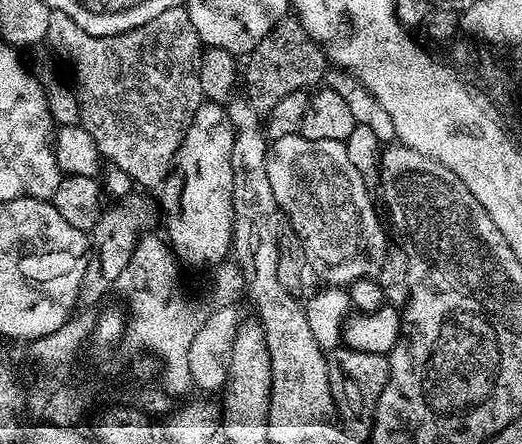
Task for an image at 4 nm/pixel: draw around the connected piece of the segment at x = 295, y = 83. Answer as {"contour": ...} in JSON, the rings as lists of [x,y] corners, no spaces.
{"contour":[[[296,20],[278,21],[271,28],[271,32],[263,36],[263,40],[253,49],[253,53],[248,55],[247,62],[249,67],[246,70],[244,67],[243,70],[243,86],[245,82],[243,94],[249,99],[253,109],[262,116],[269,115],[275,108],[275,104],[283,100],[283,96],[300,90],[308,91],[309,86],[316,87],[318,85],[316,82],[321,77],[322,81],[327,74],[325,51]]]}

